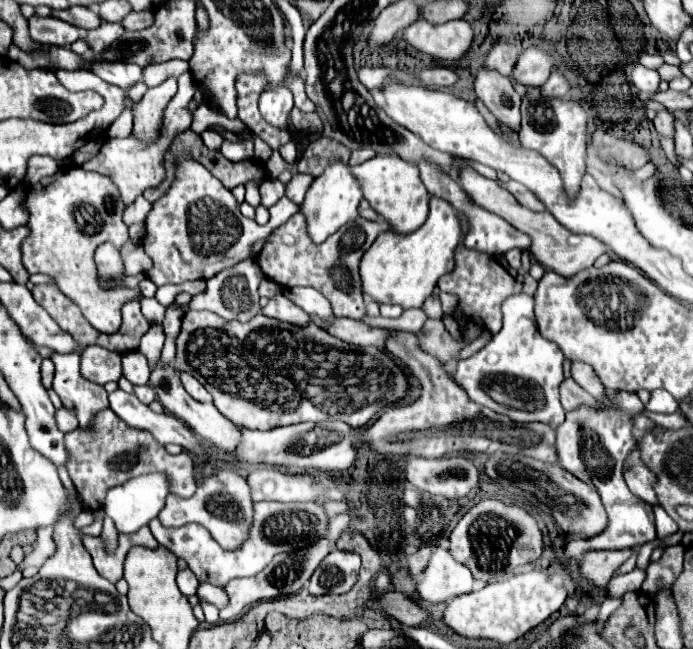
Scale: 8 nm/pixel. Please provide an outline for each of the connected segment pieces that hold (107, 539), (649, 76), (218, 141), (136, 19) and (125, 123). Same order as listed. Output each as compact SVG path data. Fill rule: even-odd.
M104 518L104 526L102 526L102 540L106 544L106 550L116 550L116 542L118 542L118 532L114 528L114 522L110 518Z
M634 64L632 72L630 72L630 80L640 92L648 92L648 94L654 94L660 86L660 74L642 64Z
M207 129L201 135L204 145L212 151L219 151L223 143L223 138L214 130Z
M130 12L128 16L124 16L122 26L124 30L142 30L148 28L154 20L154 12Z
M124 110L120 116L118 116L118 120L108 128L108 132L106 132L106 136L108 138L116 138L116 136L130 136L130 132L132 132L132 118L130 118L130 110Z

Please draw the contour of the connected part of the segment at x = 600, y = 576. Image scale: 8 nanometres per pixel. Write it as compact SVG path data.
M592 550L580 560L580 578L594 588L604 588L616 570L632 556L632 550Z

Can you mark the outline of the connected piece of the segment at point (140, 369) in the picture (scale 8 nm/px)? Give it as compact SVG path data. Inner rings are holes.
M140 352L124 354L122 368L124 368L124 378L128 378L132 384L148 384L150 368L148 368L144 354L140 354Z

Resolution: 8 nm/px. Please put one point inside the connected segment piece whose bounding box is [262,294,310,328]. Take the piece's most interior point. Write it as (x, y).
(279, 307)

